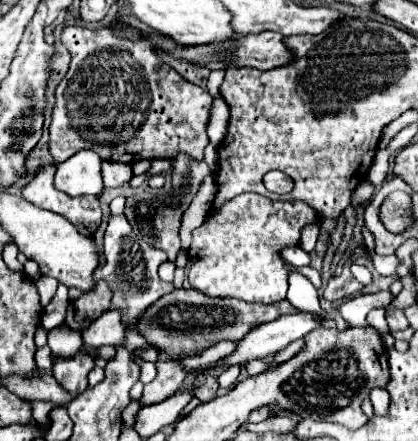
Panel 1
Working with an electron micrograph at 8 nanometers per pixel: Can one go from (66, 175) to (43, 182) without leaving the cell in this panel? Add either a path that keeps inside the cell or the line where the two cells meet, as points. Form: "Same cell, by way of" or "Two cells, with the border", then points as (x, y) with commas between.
Two cells, with the border (56, 165), (54, 183), (55, 186), (61, 192), (65, 192), (65, 194), (69, 194), (69, 196), (74, 197), (84, 195), (96, 196)

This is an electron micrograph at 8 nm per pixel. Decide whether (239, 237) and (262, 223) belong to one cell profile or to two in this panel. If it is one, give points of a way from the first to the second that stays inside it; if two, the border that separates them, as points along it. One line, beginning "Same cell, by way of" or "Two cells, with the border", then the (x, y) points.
Same cell, by way of (251, 228)

